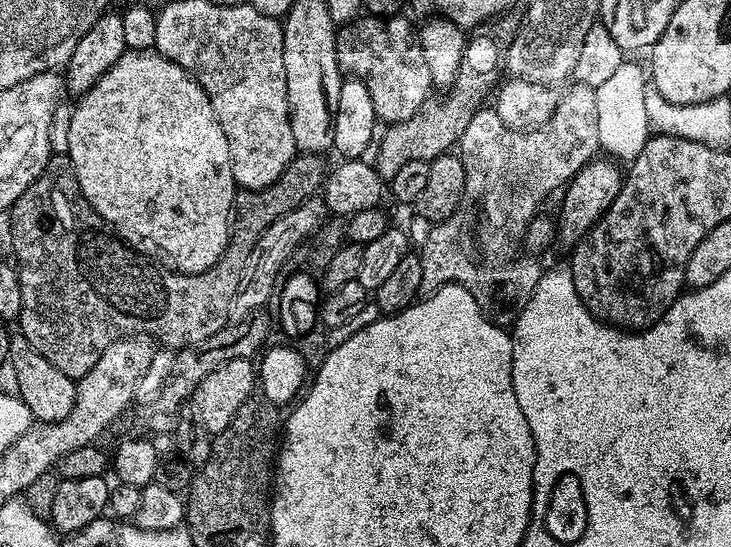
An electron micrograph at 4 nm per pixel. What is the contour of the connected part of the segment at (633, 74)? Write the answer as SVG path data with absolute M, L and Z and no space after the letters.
M625 60L612 77L606 78L602 86L596 89L598 98L598 130L601 149L615 159L630 162L642 152L643 146L651 135L646 117L645 90L648 76L640 65Z

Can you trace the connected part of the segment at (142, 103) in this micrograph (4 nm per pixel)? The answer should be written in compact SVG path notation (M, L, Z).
M125 50L122 58L98 78L98 82L85 96L79 97L72 108L70 118L70 142L66 153L72 162L72 173L76 176L82 194L94 206L99 216L111 224L116 235L130 248L135 248L141 254L155 257L164 266L176 269L178 272L205 272L218 261L225 259L229 251L228 233L234 215L238 185L234 178L230 146L226 142L226 134L214 114L214 106L210 106L210 98L202 90L202 86L182 66L170 62L155 51L130 52Z

